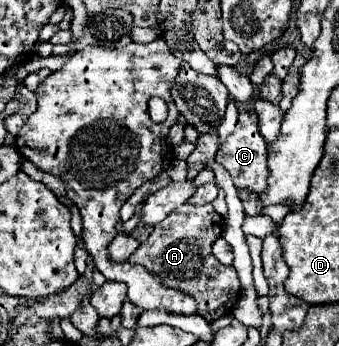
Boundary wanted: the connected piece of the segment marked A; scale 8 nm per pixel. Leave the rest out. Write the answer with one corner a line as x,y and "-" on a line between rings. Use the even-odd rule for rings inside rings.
182,205
172,211
164,221
154,225
148,241
142,243
128,259
132,265
142,265
152,271
166,287
178,289
198,303
198,313
206,321
216,321
222,315
230,313
240,299
242,287
238,281
238,271
234,267
226,267
216,261
212,255
212,243
218,235
222,235
224,219
212,209
212,205

